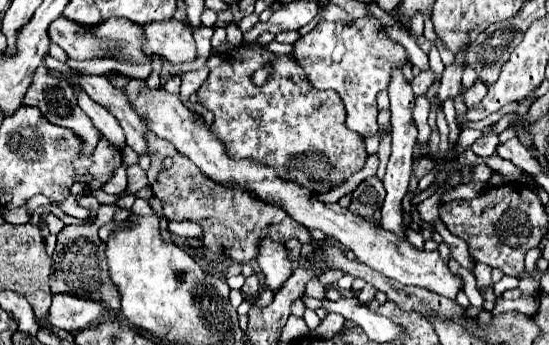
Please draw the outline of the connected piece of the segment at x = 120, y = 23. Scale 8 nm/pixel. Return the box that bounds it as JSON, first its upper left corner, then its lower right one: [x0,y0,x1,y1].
[50,17,148,65]

